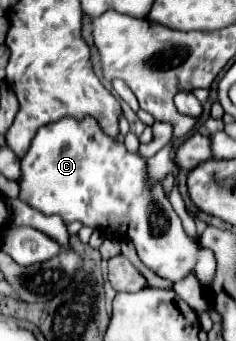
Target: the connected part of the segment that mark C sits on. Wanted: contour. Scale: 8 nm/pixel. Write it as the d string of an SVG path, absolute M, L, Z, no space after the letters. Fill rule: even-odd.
M64 118L60 122L52 122L42 126L22 160L22 180L20 180L20 200L28 202L42 214L58 214L66 224L80 220L84 226L104 232L114 238L130 238L136 246L140 260L154 270L158 276L178 282L190 274L194 274L202 288L208 288L214 282L216 274L216 258L210 248L200 248L200 244L184 232L184 226L174 212L168 196L162 190L162 184L148 186L144 178L146 160L138 154L130 154L124 144L118 144L114 138L102 134L96 126L94 118L84 118L76 122L72 118Z

